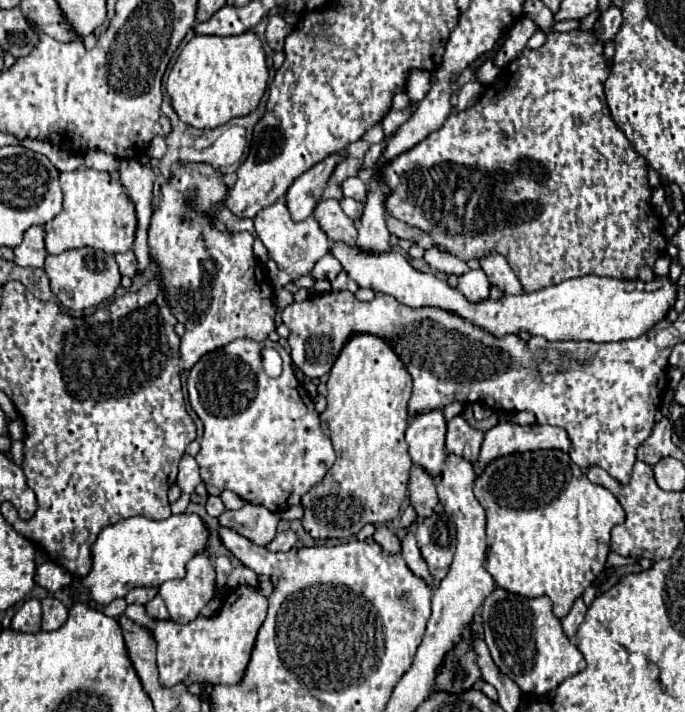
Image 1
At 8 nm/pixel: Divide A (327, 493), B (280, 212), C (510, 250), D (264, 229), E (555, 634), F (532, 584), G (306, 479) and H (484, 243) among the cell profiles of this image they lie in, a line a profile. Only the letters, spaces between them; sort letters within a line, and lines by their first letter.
A
B D
C H
E
F
G

